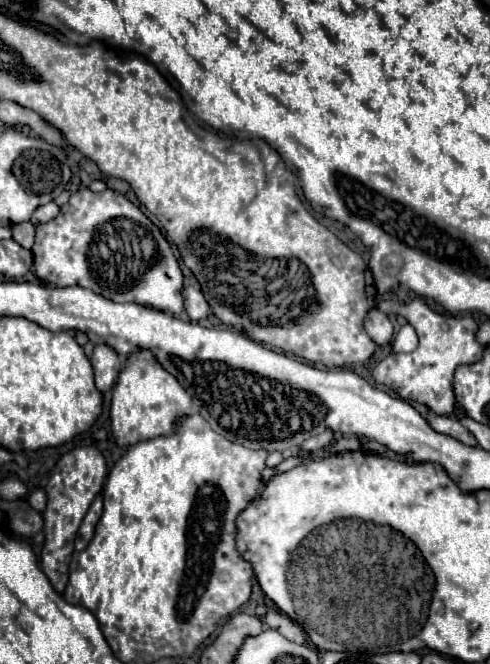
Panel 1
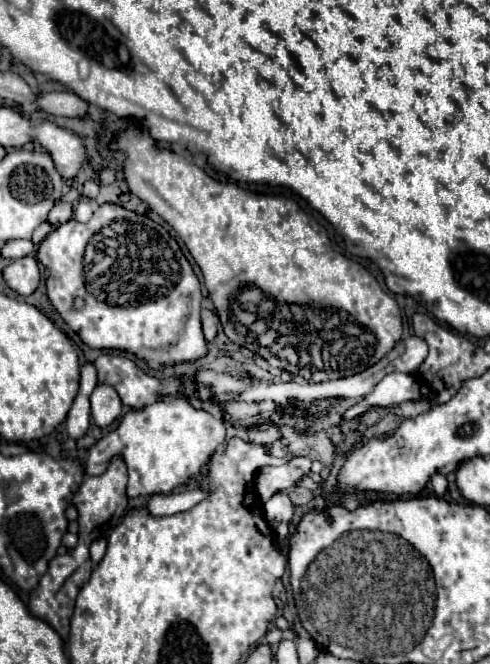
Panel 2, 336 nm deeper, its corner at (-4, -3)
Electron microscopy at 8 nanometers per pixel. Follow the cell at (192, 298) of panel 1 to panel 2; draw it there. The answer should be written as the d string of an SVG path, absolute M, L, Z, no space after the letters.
M209 309L201 311L201 321L203 321L203 333L207 341L213 341L217 335L217 327L219 327L219 319L215 313L211 313Z

